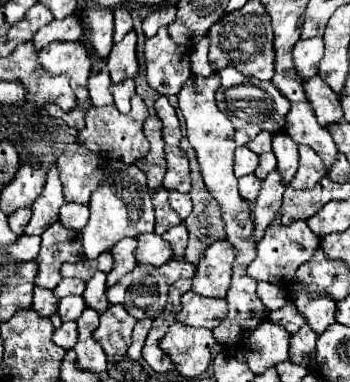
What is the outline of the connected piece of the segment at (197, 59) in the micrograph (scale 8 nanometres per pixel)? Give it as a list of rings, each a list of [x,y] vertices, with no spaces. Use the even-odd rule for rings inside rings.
[[[201,38],[191,54],[191,72],[193,74],[197,74],[197,76],[213,74],[213,68],[209,66],[207,52],[209,52],[209,38]]]

